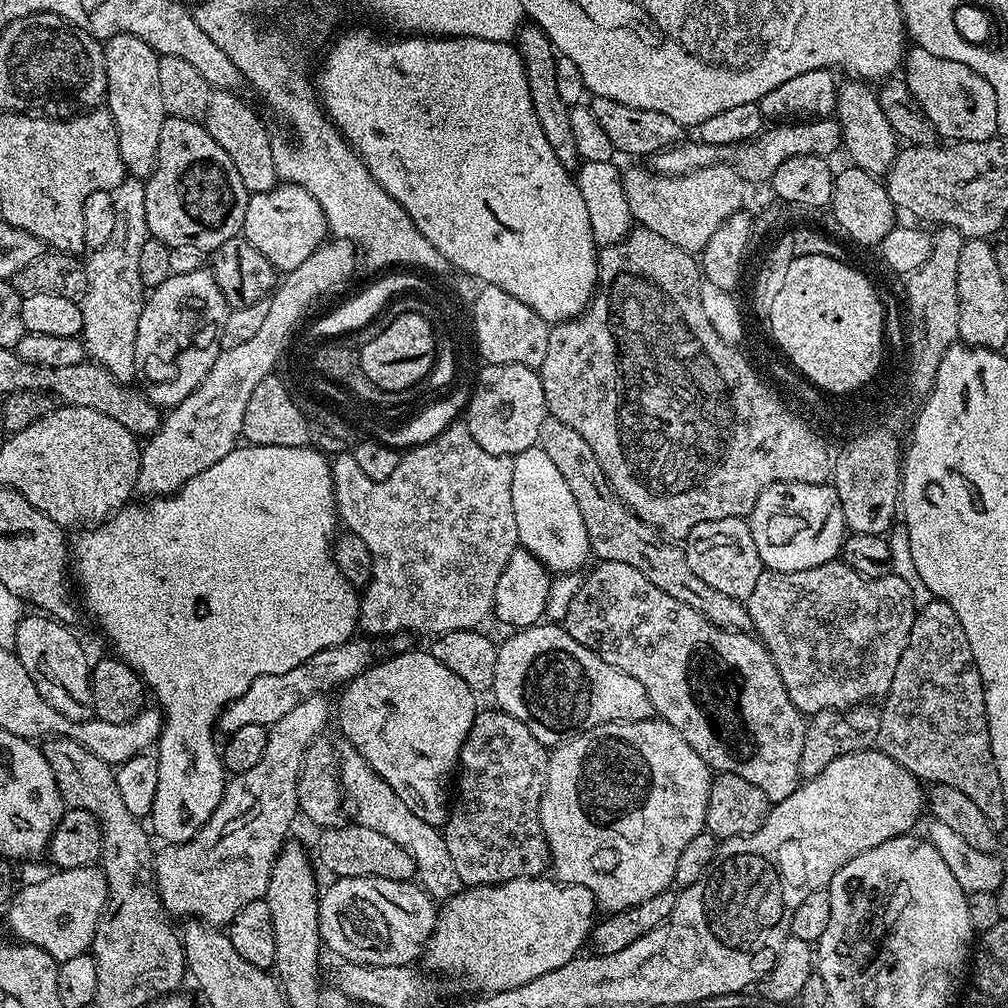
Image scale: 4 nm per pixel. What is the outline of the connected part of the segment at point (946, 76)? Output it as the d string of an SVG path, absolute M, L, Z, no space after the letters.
M912 46L907 49L902 75L918 106L935 126L937 137L948 142L982 142L997 135L998 98L994 98L994 86L990 86L982 74L970 70L970 66L950 62L950 58L938 58L938 54L930 54L930 50Z

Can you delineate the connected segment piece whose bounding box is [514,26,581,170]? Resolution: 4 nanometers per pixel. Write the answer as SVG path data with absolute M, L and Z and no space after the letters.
M535 26L521 27L514 37L514 43L526 66L530 102L534 102L534 114L538 114L542 134L546 134L546 142L550 142L558 162L562 162L562 166L566 166L569 170L575 169L581 163L581 158L578 154L578 146L574 146L574 134L570 127L570 105L562 102L562 98L558 95L558 85L554 79L554 66L558 53L548 41L548 35Z

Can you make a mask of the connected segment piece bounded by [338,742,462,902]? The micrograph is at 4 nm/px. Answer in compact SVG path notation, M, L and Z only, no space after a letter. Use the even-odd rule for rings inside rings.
M347 742L341 743L338 748L340 762L340 791L343 803L352 811L351 819L355 823L366 826L366 830L375 830L398 842L410 858L414 858L416 867L415 879L421 888L432 897L433 901L443 902L452 896L457 896L462 890L458 870L454 870L454 862L450 858L450 850L446 850L443 831L437 825L426 822L390 790L390 786L378 773L354 750L354 746ZM342 745L342 746L341 746Z

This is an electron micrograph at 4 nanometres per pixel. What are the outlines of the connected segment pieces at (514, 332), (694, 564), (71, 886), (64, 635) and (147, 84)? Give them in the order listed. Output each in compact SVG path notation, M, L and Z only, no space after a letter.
M483 285L477 291L470 304L473 330L475 332L475 351L481 361L490 364L521 364L527 368L539 370L542 358L546 358L546 342L548 341L549 321L542 319L526 302L518 302L514 294L506 294L506 290L498 290L498 286Z
M742 516L734 518L718 518L710 522L698 522L694 530L683 541L682 547L686 554L686 562L690 562L690 570L706 582L706 586L714 586L714 590L719 590L721 594L728 594L735 600L747 601L750 594L754 594L754 585L762 571L758 546L754 546L754 534L750 530L747 519Z
M87 864L77 868L52 870L49 876L28 884L17 891L7 905L7 931L19 943L33 944L57 962L66 958L78 958L91 949L92 939L100 916L108 901L108 887L104 869Z
M28 614L18 626L16 631L15 653L22 666L26 666L26 674L34 678L34 686L58 714L62 714L68 720L91 720L94 713L92 711L92 677L90 675L90 659L84 653L84 648L80 645L80 640L71 632L67 623L53 620L51 616L43 614Z
M114 34L103 41L106 58L106 107L118 130L118 150L127 175L146 178L156 169L158 138L166 119L162 89L158 86L160 53L134 34Z

